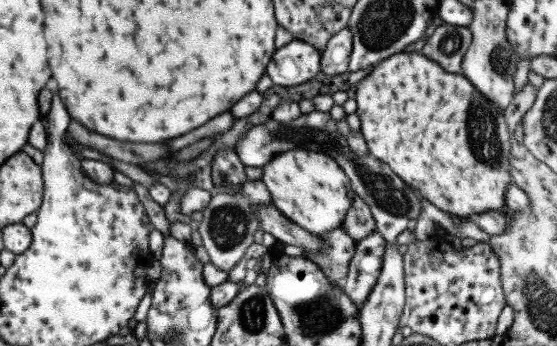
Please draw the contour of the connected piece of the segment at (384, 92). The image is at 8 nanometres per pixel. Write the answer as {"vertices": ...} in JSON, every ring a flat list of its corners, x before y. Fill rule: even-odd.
{"vertices":[[398,52,390,58,382,60,376,65,373,71,362,79,356,85,356,103,358,108,355,111,360,118,362,137,367,143,368,155,374,156,376,159,387,163,398,177,401,177,408,185,419,193,419,196,438,209,451,213,451,215,459,215,464,218,474,218,476,214,485,211,500,211,504,207,504,198,506,198,506,190,512,182,510,175,509,155,511,150,510,131,502,110,498,109,494,103,490,103,470,81,468,78,460,74,452,74,446,72,436,63,427,59,421,52]]}

